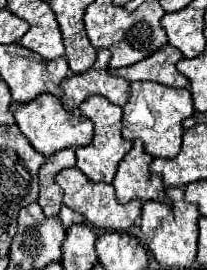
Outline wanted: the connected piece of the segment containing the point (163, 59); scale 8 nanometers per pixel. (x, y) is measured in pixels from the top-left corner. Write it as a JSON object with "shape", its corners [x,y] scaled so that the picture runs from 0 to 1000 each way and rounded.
{"shape":[[[787,167],[768,189],[729,196],[710,219],[662,226],[652,241],[556,256],[546,270],[614,293],[614,300],[720,300],[700,285],[729,285],[729,300],[797,315],[797,322],[845,322],[884,330],[913,315],[913,300],[845,256],[845,233],[874,219],[874,189],[855,189],[836,167]]]}

